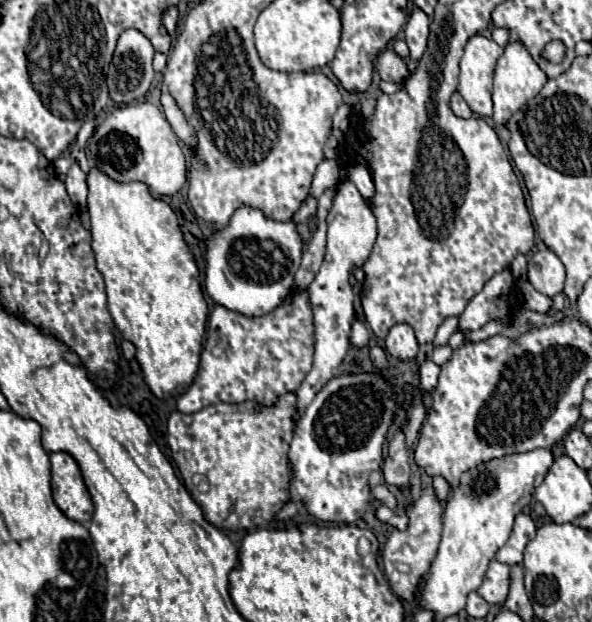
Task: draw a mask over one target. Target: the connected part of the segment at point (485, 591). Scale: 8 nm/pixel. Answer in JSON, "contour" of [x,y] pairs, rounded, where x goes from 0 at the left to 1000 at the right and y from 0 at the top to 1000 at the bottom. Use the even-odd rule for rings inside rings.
{"contour":[[[829,902],[806,953],[829,973],[846,973],[860,953],[860,908]]]}

